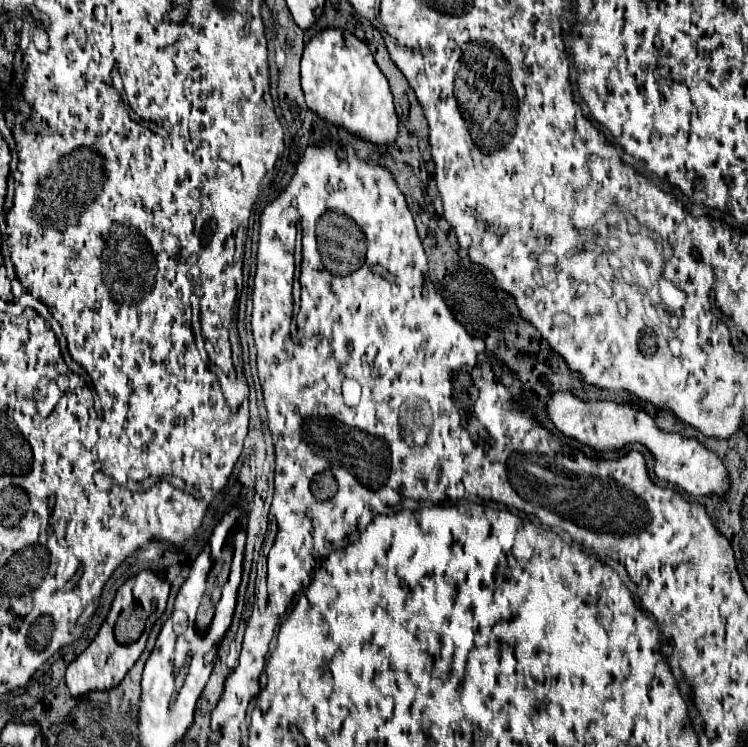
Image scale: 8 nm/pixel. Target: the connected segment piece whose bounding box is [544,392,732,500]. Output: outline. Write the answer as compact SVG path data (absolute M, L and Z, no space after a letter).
M554 392L544 398L544 410L550 422L564 434L570 436L586 446L590 446L594 452L606 452L614 448L624 448L626 444L642 444L650 450L650 454L656 458L654 474L660 480L672 482L680 488L684 488L692 496L718 496L726 498L732 488L730 474L722 460L704 444L700 444L694 438L682 438L676 432L664 432L660 430L652 416L644 410L638 410L628 404L616 404L616 402L592 402L582 400L574 396L572 392Z

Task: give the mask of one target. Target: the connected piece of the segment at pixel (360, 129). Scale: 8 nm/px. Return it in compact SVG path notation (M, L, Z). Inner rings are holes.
M324 28L304 44L302 90L306 94L308 108L312 112L316 112L320 118L324 118L326 122L340 124L340 126L348 128L350 132L360 134L362 138L366 138L366 140L370 140L374 144L392 142L396 138L396 134L398 134L398 116L394 112L392 92L390 92L386 76L376 66L368 46L362 40L358 40L352 32L344 30L344 28Z

